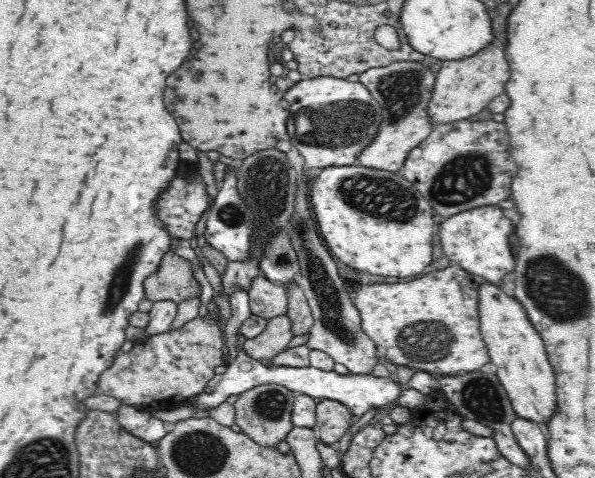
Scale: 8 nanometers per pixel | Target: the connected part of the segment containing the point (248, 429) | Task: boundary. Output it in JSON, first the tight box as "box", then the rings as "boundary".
{"box":[234,383,295,448],"boundary":[[[277,383],[257,385],[249,391],[238,395],[234,404],[235,423],[241,432],[261,446],[276,448],[280,441],[286,439],[287,434],[294,428],[292,411],[294,409],[295,394],[287,386]]]}

